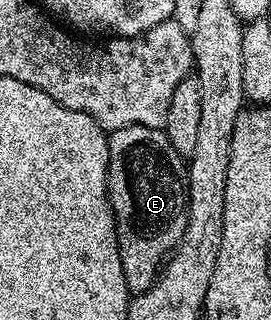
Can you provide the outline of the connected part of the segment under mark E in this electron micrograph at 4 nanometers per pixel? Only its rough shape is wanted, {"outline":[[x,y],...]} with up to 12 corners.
{"outline":[[165,131],[108,136],[124,282],[146,292],[182,242],[188,164]]}

